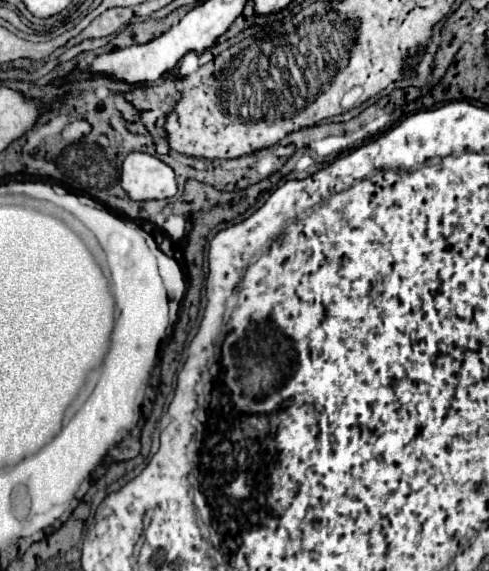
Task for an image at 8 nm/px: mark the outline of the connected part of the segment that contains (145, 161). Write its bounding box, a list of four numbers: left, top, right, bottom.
[121,153,177,201]

